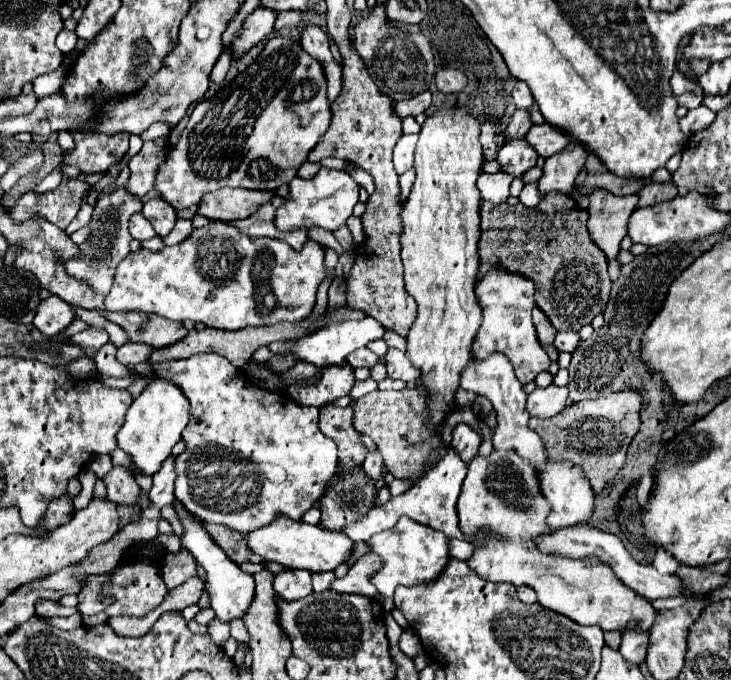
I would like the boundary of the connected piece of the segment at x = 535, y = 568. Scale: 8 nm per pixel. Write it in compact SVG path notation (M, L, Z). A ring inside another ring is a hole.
M494 449L488 457L476 455L474 461L470 461L468 465L468 475L464 479L456 507L460 517L460 529L464 535L472 539L470 543L474 547L474 555L466 563L480 577L490 581L508 581L512 585L530 585L538 593L538 601L546 609L566 615L580 625L598 625L604 631L624 631L624 627L628 627L630 623L630 597L632 597L632 621L638 623L638 631L648 631L656 621L660 609L652 607L650 599L632 593L628 585L622 585L622 581L618 581L618 577L610 573L610 567L602 565L598 557L568 559L568 557L550 557L548 553L538 553L538 545L534 545L530 537L538 537L538 533L554 533L552 529L546 529L550 503L546 501L546 497L542 497L542 491L538 489L538 469L534 469L530 461L518 457L516 453L506 453L506 449L504 451ZM482 529L490 529L490 535L484 539L478 537Z

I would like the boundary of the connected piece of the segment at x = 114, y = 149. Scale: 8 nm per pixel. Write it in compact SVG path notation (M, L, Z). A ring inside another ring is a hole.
M74 129L72 137L76 147L62 153L62 163L76 165L86 175L108 171L126 155L130 141L126 133L116 133L110 137L106 133L96 133L94 129Z

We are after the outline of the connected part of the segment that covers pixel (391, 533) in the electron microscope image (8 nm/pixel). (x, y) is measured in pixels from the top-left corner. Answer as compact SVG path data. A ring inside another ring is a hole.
M400 517L400 521L382 533L376 533L374 537L370 537L368 547L370 553L376 553L382 559L382 569L378 569L378 573L374 573L372 585L376 585L378 593L386 597L384 603L384 611L392 611L392 595L394 589L398 585L418 585L418 583L430 583L434 581L442 569L446 567L450 555L448 555L448 537L444 533L438 533L436 529L428 529L426 525L418 525L416 521L410 521L410 517Z

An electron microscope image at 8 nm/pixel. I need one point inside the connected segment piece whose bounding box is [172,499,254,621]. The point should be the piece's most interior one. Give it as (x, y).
(230, 590)

